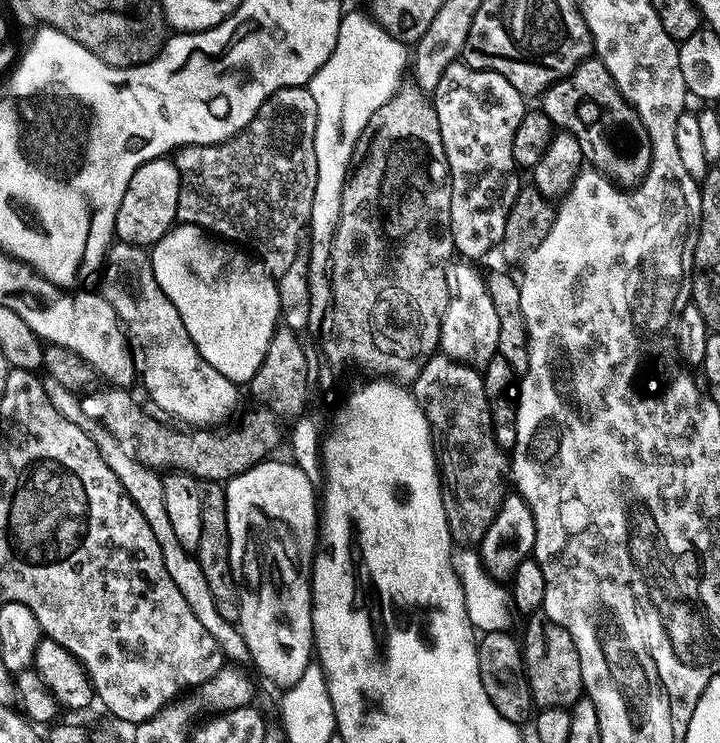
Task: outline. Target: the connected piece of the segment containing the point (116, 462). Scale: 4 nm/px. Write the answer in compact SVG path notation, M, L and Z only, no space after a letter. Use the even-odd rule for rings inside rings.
M45 375L43 381L44 389L54 410L58 410L58 414L62 414L62 418L66 418L66 422L74 422L74 426L78 426L78 430L82 430L82 434L86 434L92 439L94 446L98 446L100 456L106 462L106 466L110 466L110 470L114 470L118 482L122 482L124 493L132 499L134 506L138 506L138 510L142 510L142 518L146 518L150 530L154 530L154 538L158 538L162 558L165 559L166 571L170 574L171 581L181 590L195 617L210 632L211 637L233 665L247 665L250 661L250 650L246 646L244 635L233 621L222 618L222 614L218 614L218 606L210 594L210 586L206 586L206 578L202 575L202 566L198 566L195 555L186 551L182 542L178 542L178 537L174 535L174 529L170 527L170 518L166 514L166 498L162 498L164 482L161 473L155 468L147 468L142 462L130 458L130 454L126 454L126 450L122 450L122 446L118 446L114 434L110 434L110 430L106 430L106 426L102 426L97 420L89 418L84 413L80 405L80 396L75 391L62 386L49 375Z

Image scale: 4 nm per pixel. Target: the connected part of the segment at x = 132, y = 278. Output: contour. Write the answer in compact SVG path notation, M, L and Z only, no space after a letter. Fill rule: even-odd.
M123 242L115 246L116 252L108 256L98 292L127 327L129 324L136 328L140 324L140 336L148 343L144 352L144 388L149 398L162 411L185 420L180 421L185 425L223 425L223 420L236 408L237 385L230 378L218 374L218 370L214 370L214 366L200 356L198 346L194 346L182 322L182 314L178 314L174 302L166 298L154 278L149 253L143 247Z

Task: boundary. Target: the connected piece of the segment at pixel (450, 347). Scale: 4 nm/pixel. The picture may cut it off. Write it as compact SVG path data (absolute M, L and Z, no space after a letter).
M460 263L464 264L458 265L456 272L454 268L450 276L451 299L440 327L439 351L461 364L481 366L497 355L498 310L494 310L494 302L490 302L487 291L482 290L482 276L472 270L471 263Z

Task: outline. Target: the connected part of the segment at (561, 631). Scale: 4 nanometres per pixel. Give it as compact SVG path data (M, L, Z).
M532 614L527 617L528 625L522 635L524 654L524 671L528 674L528 685L532 691L532 700L537 709L563 708L571 709L584 692L582 666L574 638L558 622L548 619L543 614Z

